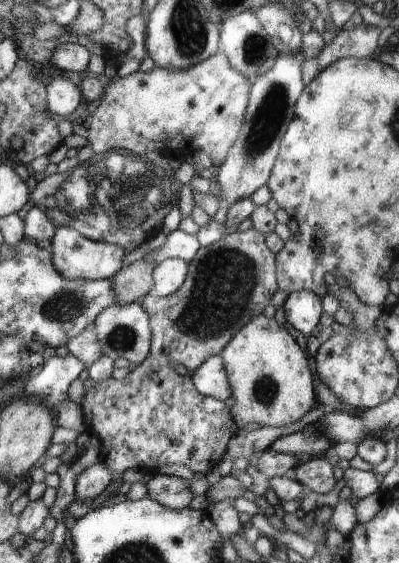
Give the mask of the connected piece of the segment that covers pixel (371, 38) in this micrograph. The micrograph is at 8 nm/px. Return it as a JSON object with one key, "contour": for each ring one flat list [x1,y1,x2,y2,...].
{"contour":[[347,22,323,51,313,59,306,59,302,65,304,82,311,83,327,66,341,58,371,58,379,52,381,27,369,24,351,24]]}

